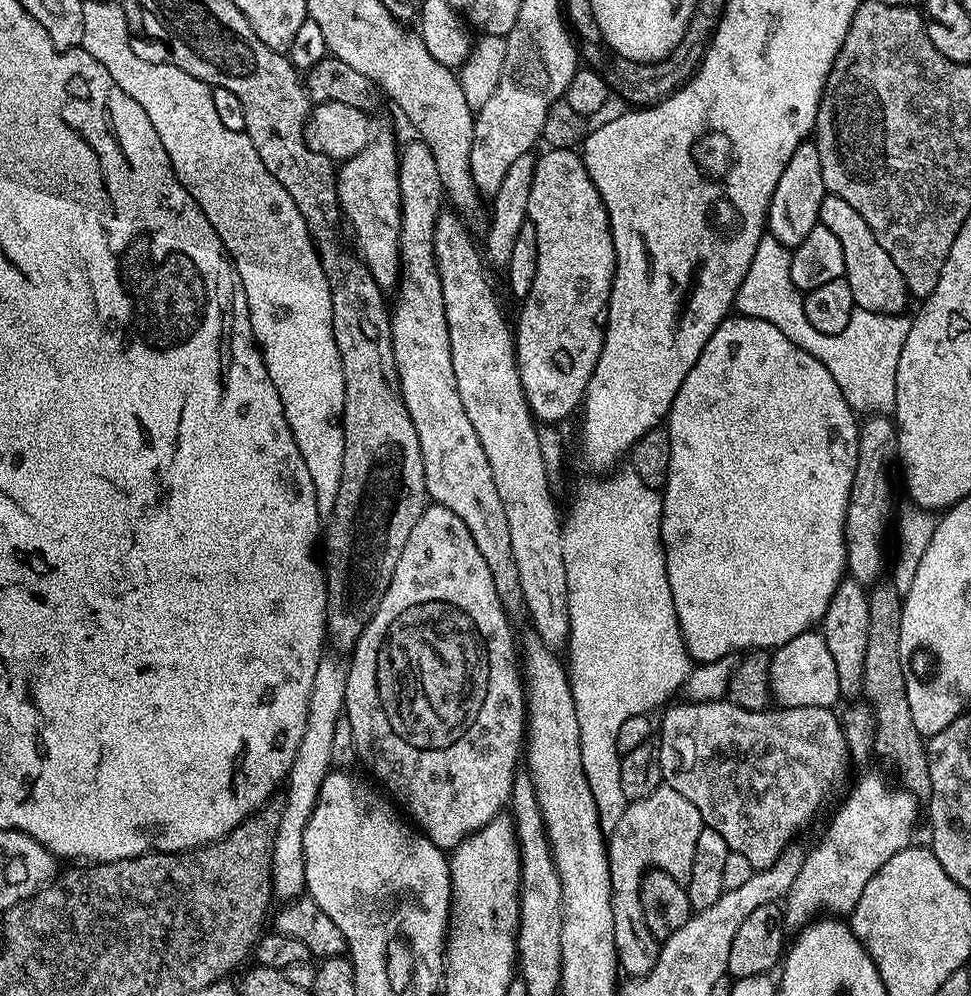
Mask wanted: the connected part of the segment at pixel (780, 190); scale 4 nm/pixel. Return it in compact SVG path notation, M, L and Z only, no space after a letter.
M815 142L800 144L798 150L794 150L790 162L786 162L786 170L782 170L778 186L774 186L774 194L768 203L767 235L778 238L782 246L795 250L806 238L806 234L810 234L810 230L814 230L814 226L820 223L820 207L825 195L818 146Z

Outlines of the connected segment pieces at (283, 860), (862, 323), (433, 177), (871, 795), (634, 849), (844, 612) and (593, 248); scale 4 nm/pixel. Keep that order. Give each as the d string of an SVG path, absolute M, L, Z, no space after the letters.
M324 658L321 659L318 670L314 674L314 686L310 686L306 730L302 730L302 742L298 742L298 754L294 754L294 762L286 777L286 787L283 789L284 800L282 799L280 804L278 834L274 834L272 895L280 902L291 902L305 891L304 855L302 854L304 827L306 822L310 822L310 814L322 790L322 782L334 768L330 758L330 746L334 739L334 726L338 726L338 718L345 715L347 677L348 670L343 663L340 665L336 660Z
M786 278L782 282L762 282L762 294L760 296L748 296L748 294L736 294L735 311L741 316L753 316L762 322L770 322L770 326L778 326L790 342L794 342L802 350L814 354L830 374L834 374L834 382L838 382L838 390L846 398L846 402L857 414L888 414L896 406L896 379L898 378L898 358L902 354L902 346L906 346L906 334L910 334L911 319L907 315L878 314L870 310L862 310L855 307L850 314L850 322L846 322L846 330L838 334L826 334L814 330L804 313L804 301L799 288L794 286L792 278Z
M413 139L398 156L402 230L400 279L394 289L396 304L394 300L390 308L394 366L398 370L410 422L414 422L414 430L418 434L429 501L441 504L466 522L466 530L470 530L474 546L478 546L482 558L486 558L486 566L490 566L498 598L504 601L505 609L519 609L524 595L522 582L518 582L518 562L514 562L514 550L510 550L510 525L506 523L506 510L502 510L502 498L498 498L498 486L494 486L494 474L490 474L486 450L482 450L482 442L478 442L478 434L474 426L470 426L466 410L462 410L458 382L454 382L442 282L438 278L434 254L434 226L446 202L442 178L438 175L434 154L430 154L430 146L426 146L424 139Z
M868 772L856 785L852 788L852 793L844 800L844 805L837 810L832 816L832 821L828 824L828 829L824 832L824 837L813 846L812 849L807 849L804 852L804 861L802 866L798 870L798 878L794 878L794 882L790 886L787 896L783 897L782 900L782 911L784 913L784 923L789 929L799 930L804 927L805 924L809 923L813 918L819 917L820 912L823 908L833 908L833 913L836 914L848 914L851 913L853 906L858 902L858 898L862 898L862 890L866 890L866 882L870 882L870 878L874 878L876 871L881 868L884 863L887 862L894 854L898 854L903 848L909 847L910 840L908 838L912 834L912 824L916 820L916 804L918 804L917 797L913 796L911 792L905 792L903 789L891 788L882 777L876 772Z
M661 783L660 787L646 794L646 798L631 801L607 837L616 963L625 977L650 974L660 953L661 941L656 940L643 920L640 881L649 869L660 869L678 881L687 882L690 866L694 866L694 846L698 846L698 834L702 834L705 826L694 802L682 798L672 785Z
M851 578L841 580L836 588L830 606L822 621L822 635L830 655L834 657L834 667L838 670L838 686L841 697L861 695L864 687L864 659L866 658L866 630L870 626L870 606L865 585Z
M548 148L536 156L528 221L534 226L534 234L538 234L538 274L534 274L534 286L530 286L530 294L523 297L520 317L514 320L516 365L533 417L552 426L557 423L555 420L564 420L575 408L577 411L581 407L584 391L602 354L612 279L616 273L614 238L608 211L579 151Z

